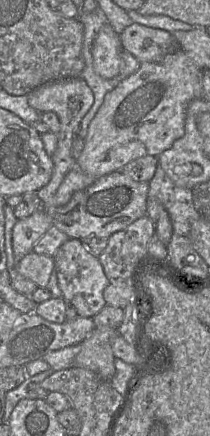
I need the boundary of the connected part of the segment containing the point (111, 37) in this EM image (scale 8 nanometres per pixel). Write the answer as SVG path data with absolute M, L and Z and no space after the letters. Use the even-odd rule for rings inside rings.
M109 23L99 30L92 48L93 68L104 79L111 79L120 71L122 44Z

